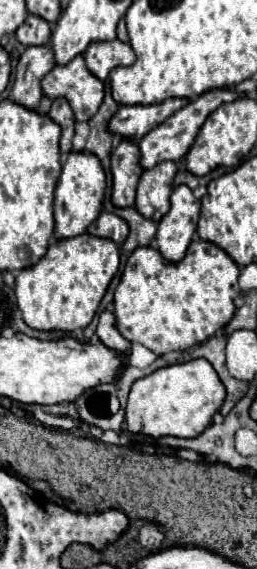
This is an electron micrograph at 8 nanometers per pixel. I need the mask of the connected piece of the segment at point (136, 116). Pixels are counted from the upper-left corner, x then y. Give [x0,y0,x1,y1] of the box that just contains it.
[107,99,189,141]

